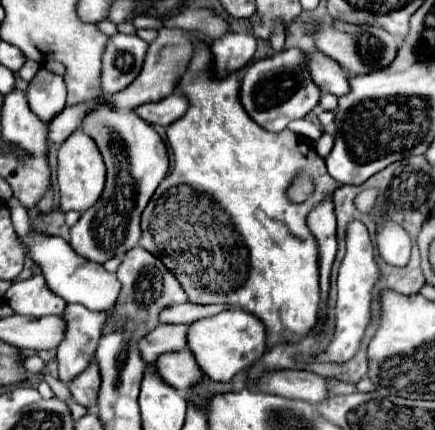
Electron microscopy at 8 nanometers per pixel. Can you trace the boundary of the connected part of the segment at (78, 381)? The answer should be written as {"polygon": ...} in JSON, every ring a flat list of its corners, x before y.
{"polygon":[[91,361,85,371,81,371,77,377,69,381,73,399,87,409,95,407,99,385,101,385,101,377,99,377,99,365,95,361]]}

